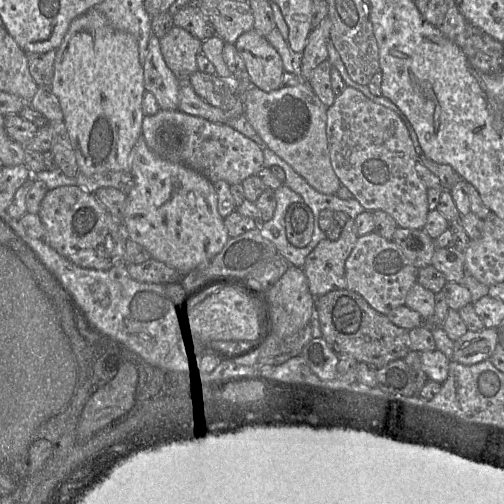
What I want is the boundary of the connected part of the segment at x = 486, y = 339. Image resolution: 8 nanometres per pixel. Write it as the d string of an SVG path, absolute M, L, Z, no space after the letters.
M484 328L481 331L468 330L454 342L451 360L462 364L475 364L489 359L498 344L496 328Z

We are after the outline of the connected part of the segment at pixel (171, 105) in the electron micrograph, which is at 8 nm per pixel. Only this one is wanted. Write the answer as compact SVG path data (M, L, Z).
M150 35L143 63L144 88L151 92L162 110L178 110L181 82L168 68L161 53L159 38Z

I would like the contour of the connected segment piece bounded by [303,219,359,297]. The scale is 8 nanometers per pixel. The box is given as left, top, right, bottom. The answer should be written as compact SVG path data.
M348 219L337 240L321 240L307 255L303 271L314 297L346 289L345 263L357 238L354 219Z

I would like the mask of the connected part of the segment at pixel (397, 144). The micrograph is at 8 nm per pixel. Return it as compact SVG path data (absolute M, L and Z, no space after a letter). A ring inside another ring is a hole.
M346 86L344 91L335 98L334 103L327 109L326 134L330 161L335 174L339 178L341 184L351 191L354 198L365 208L365 210L382 210L388 213L396 221L398 227L408 229L422 229L424 227L429 212L427 193L428 188L425 186L416 172L415 165L417 161L420 160L413 146L413 142L409 136L408 130L401 118L395 112L382 106L381 104L375 103L359 90Z

